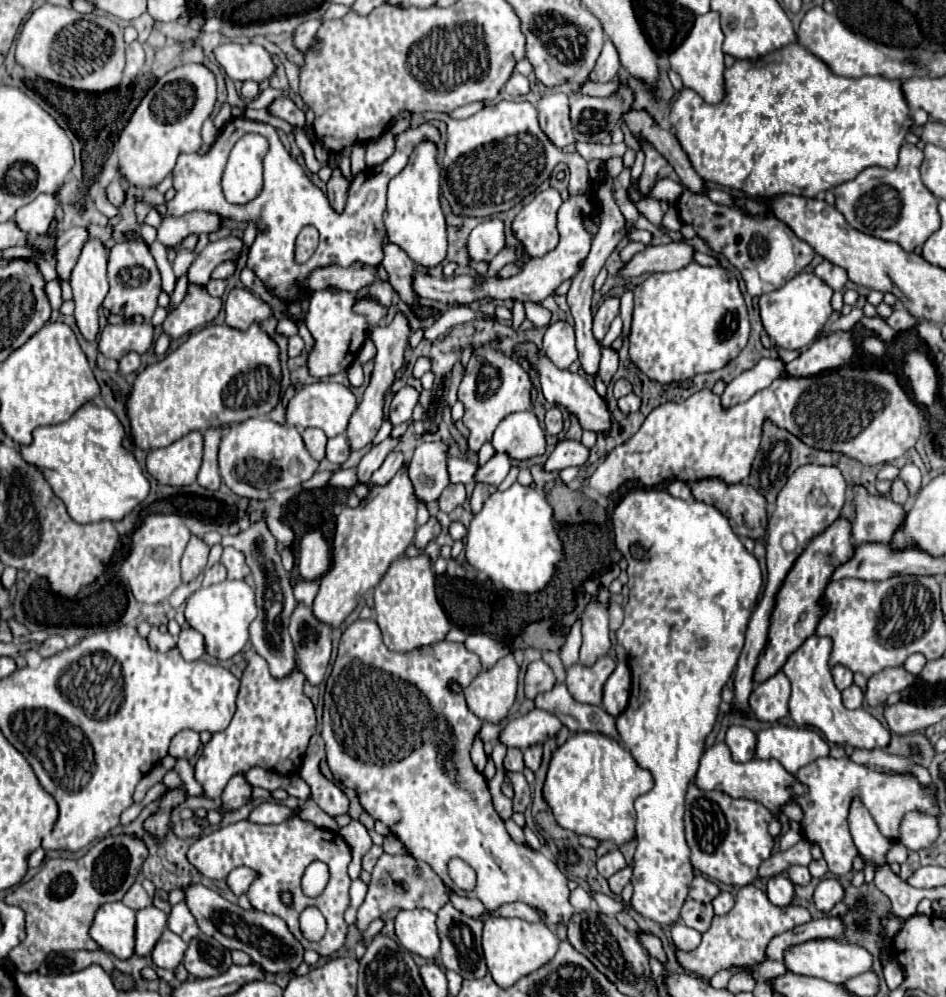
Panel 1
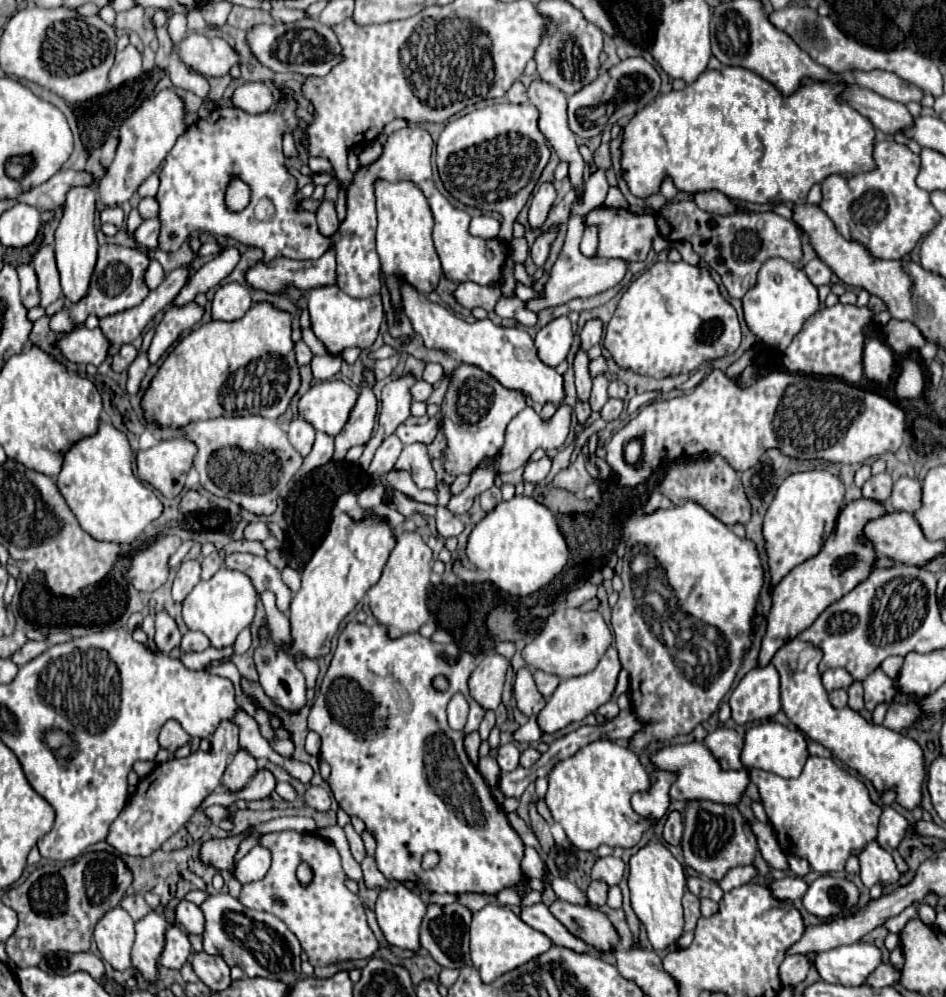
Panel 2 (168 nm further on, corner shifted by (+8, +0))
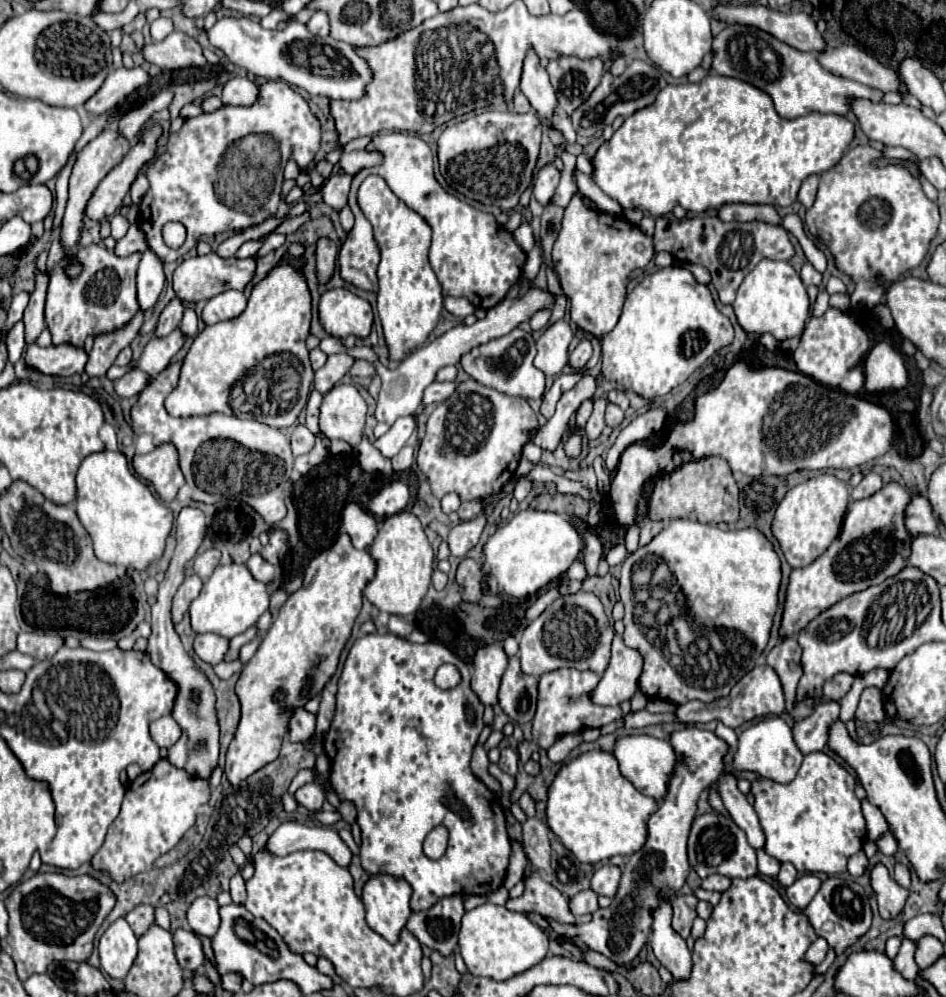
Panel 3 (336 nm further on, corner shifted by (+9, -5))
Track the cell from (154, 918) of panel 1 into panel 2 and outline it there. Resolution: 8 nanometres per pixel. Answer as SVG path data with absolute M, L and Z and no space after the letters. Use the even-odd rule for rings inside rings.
M150 910L142 920L136 922L136 940L132 948L132 966L144 974L146 980L156 980L156 962L164 948L164 932L168 924L156 912Z

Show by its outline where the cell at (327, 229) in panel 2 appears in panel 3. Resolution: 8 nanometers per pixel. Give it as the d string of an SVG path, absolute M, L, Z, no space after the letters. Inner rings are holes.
M321 239L317 243L317 281L319 285L329 283L329 279L335 273L335 259L337 259L337 247L329 239Z

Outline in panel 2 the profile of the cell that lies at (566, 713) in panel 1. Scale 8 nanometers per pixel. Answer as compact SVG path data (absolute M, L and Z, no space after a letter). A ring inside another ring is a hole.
M522 668L516 672L514 698L516 698L520 712L526 716L536 716L546 706L546 698L538 692L532 672L528 668Z

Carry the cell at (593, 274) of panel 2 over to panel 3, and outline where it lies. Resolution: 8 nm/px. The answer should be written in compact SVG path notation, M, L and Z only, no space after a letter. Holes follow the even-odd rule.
M531 289L527 295L523 295L521 299L503 299L499 305L495 305L493 309L487 311L487 315L483 319L479 319L475 325L457 325L449 331L445 331L441 337L437 337L435 341L415 349L399 367L395 369L387 369L383 367L381 363L377 363L377 357L373 355L371 349L361 349L361 353L357 353L355 357L359 359L369 359L375 363L377 367L377 373L383 381L383 387L379 391L379 397L377 397L377 409L375 409L375 417L377 421L385 421L387 425L393 425L399 417L403 415L413 415L417 411L417 407L421 405L421 397L423 397L423 391L435 381L437 377L437 371L445 365L457 365L459 359L469 353L473 347L477 345L483 345L491 339L497 339L497 337L503 337L507 335L511 329L515 329L517 325L521 325L523 321L531 319L533 313L537 309L543 309L543 307L553 307L553 297L547 293L547 291L539 291L539 289Z

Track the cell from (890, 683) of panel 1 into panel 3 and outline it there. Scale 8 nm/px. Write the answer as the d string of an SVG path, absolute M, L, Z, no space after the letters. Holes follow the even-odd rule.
M865 687L859 699L859 707L855 711L855 719L861 723L873 723L873 721L883 721L885 711L883 711L883 695L877 687Z

